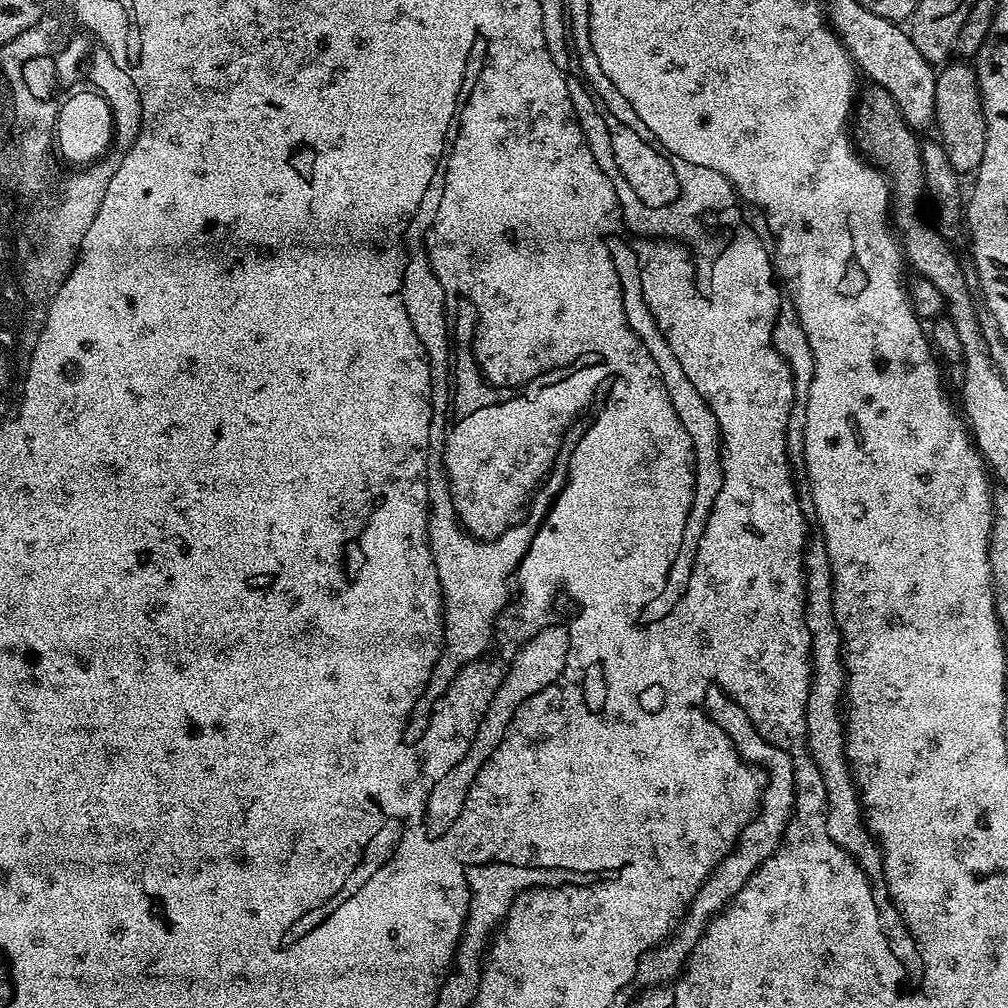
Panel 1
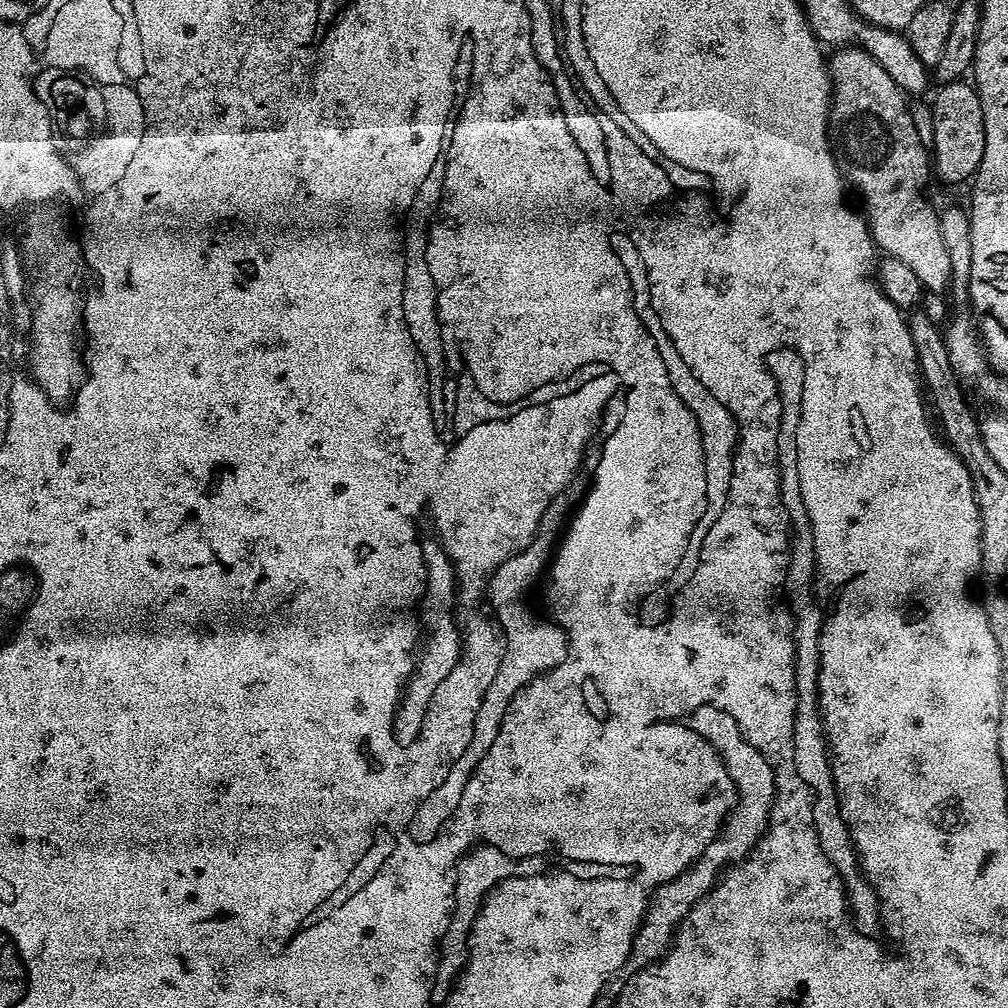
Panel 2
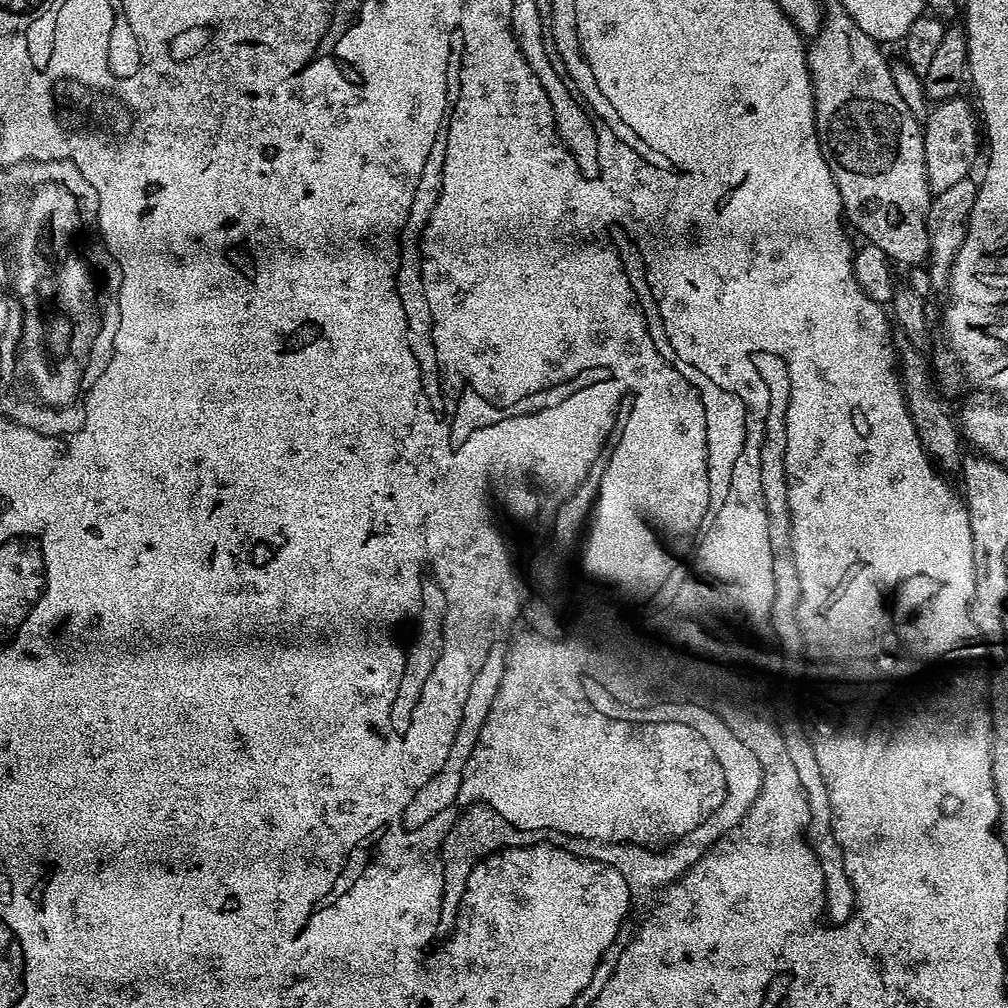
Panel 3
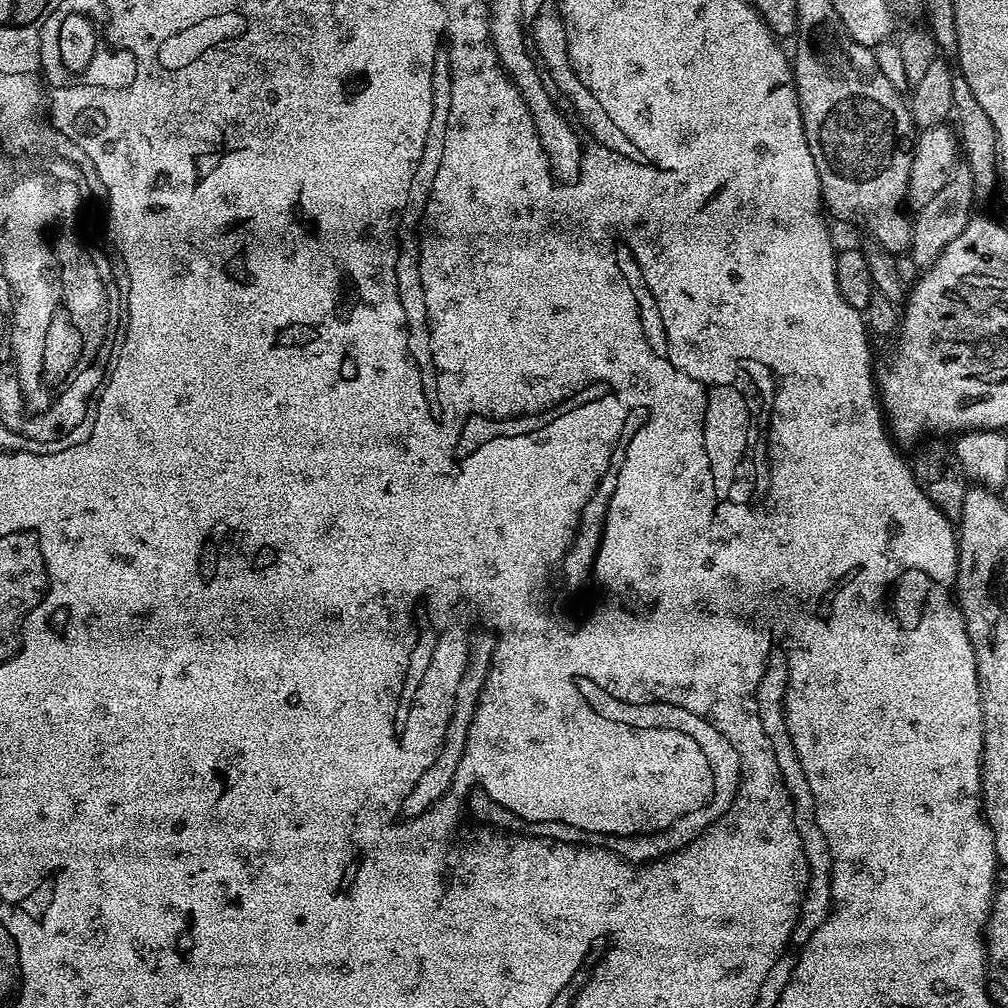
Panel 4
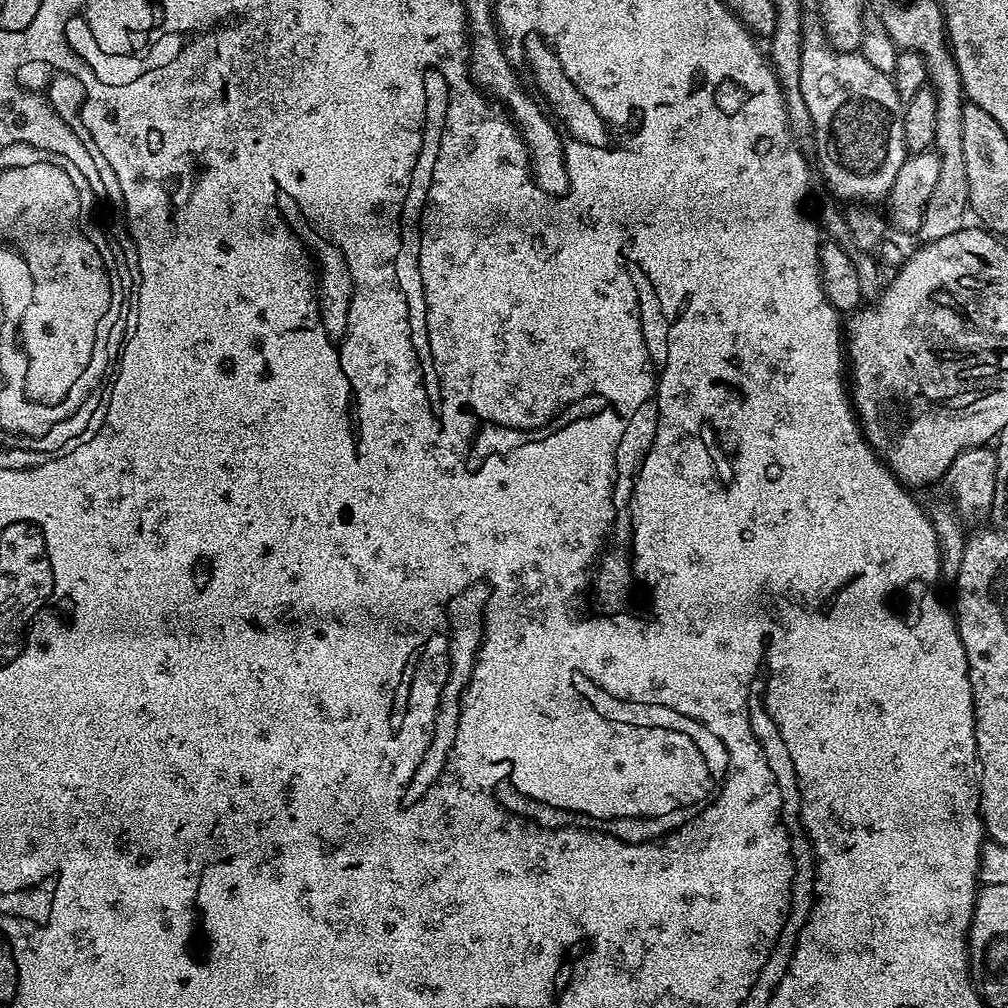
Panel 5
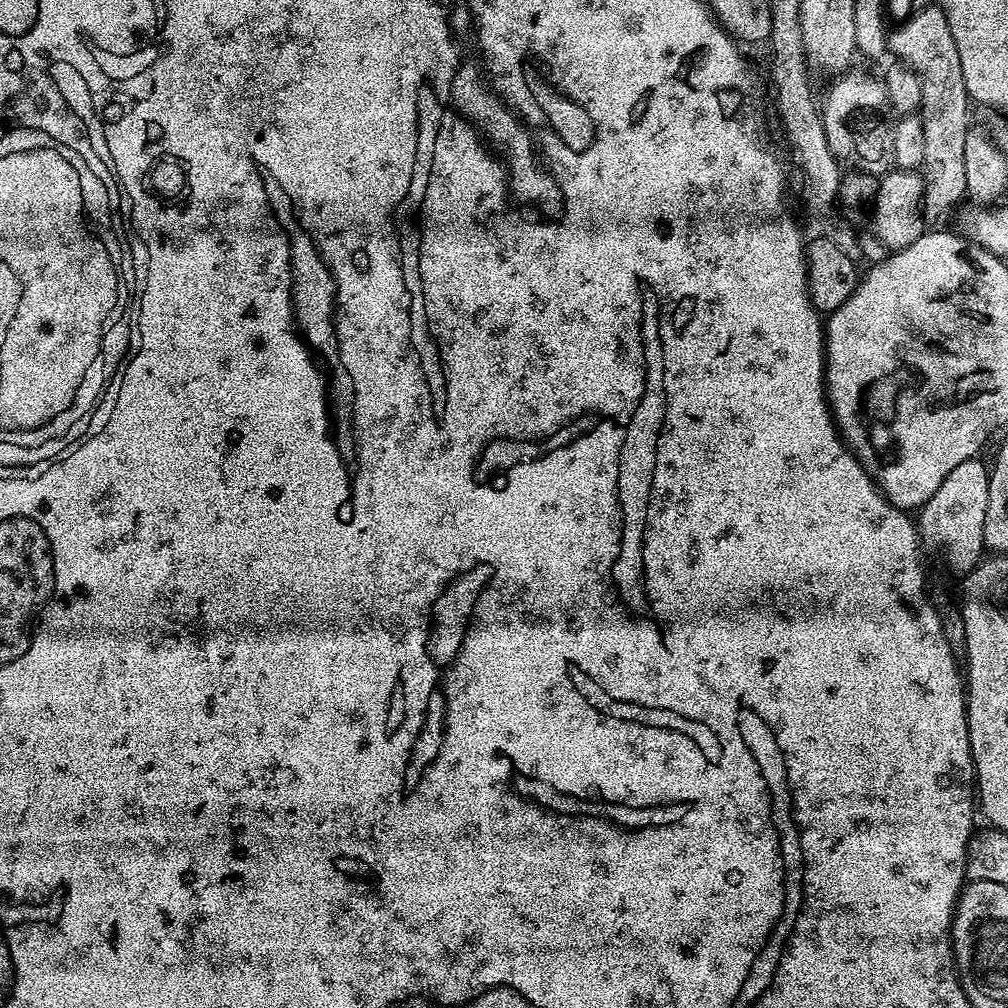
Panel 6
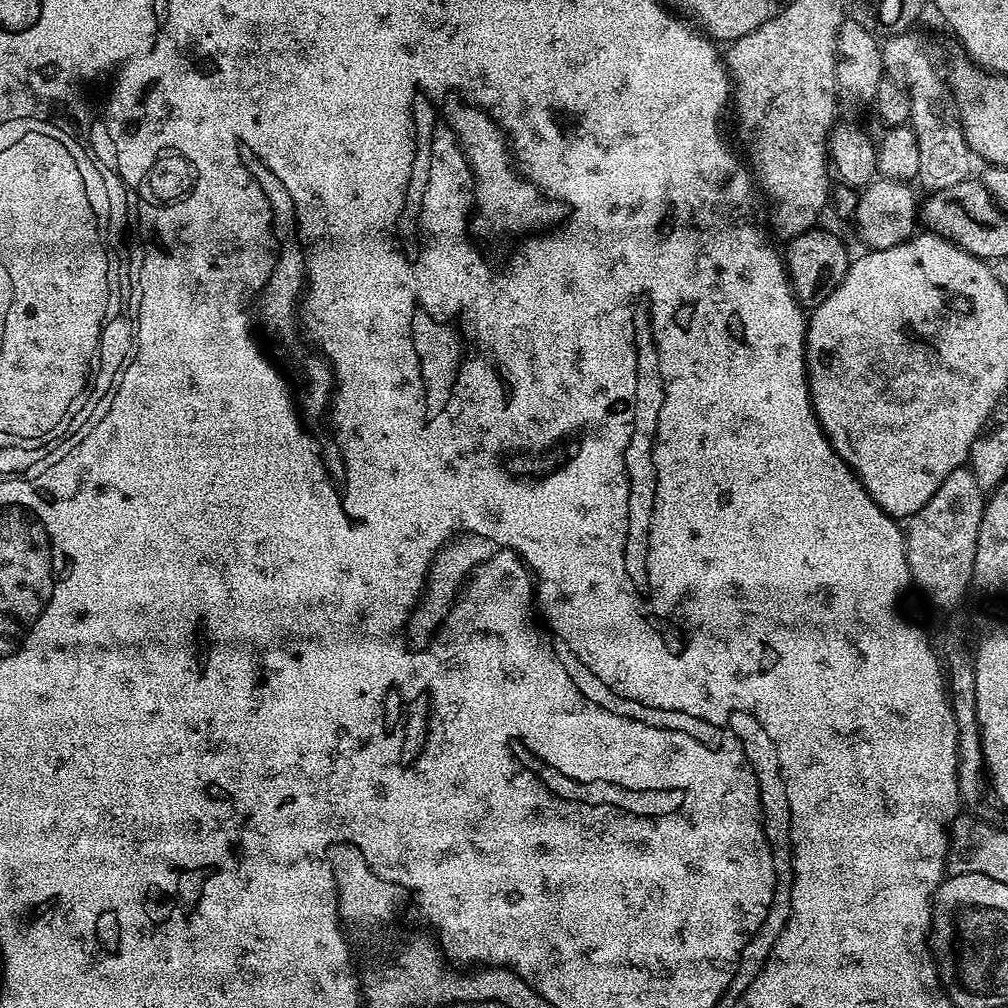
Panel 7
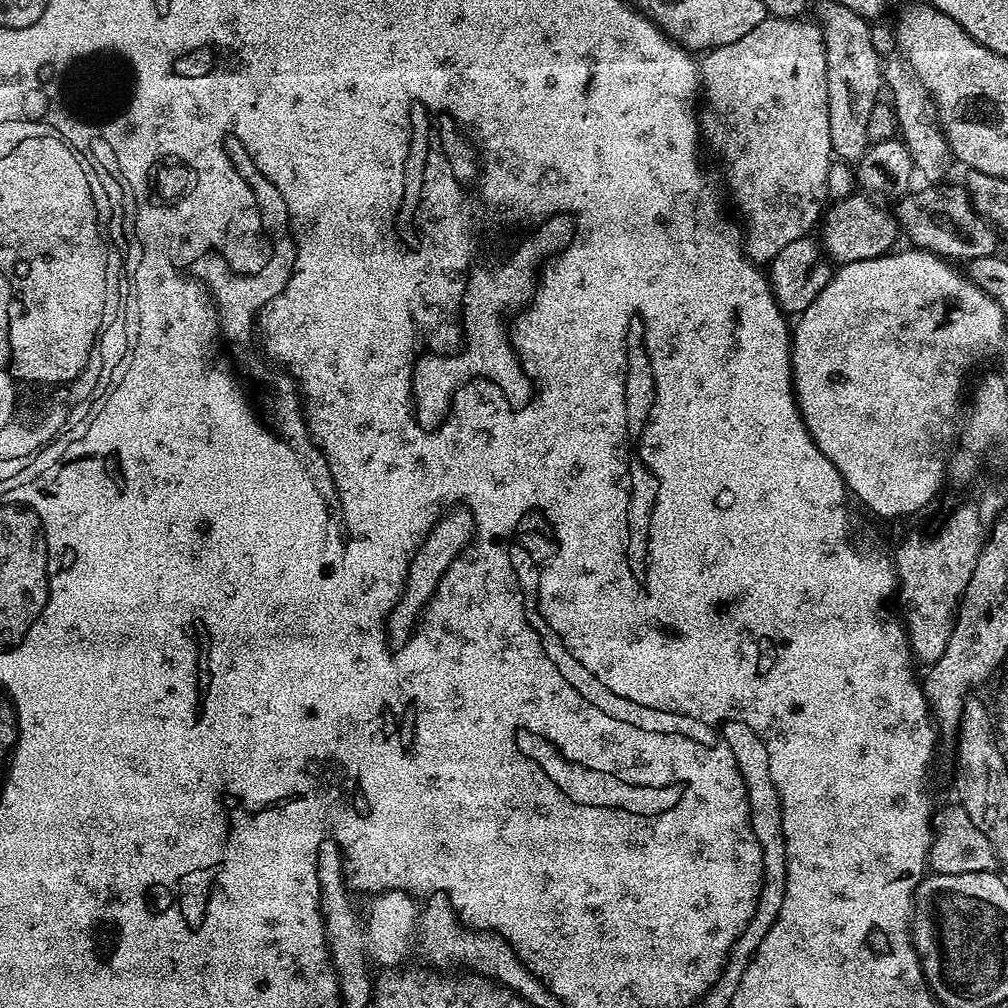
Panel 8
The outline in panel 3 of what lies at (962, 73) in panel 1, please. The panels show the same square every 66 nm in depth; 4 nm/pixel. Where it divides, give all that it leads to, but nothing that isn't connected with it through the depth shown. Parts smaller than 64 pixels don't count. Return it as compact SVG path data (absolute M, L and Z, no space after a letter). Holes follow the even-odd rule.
M959 95L951 96L949 100L939 101L931 109L928 120L922 124L926 174L928 186L933 193L947 190L949 186L954 186L954 182L969 179L971 172L968 171L976 160L976 147L979 144L981 147L982 144L981 137L978 135L977 115L974 113L973 105L971 103L968 105L964 99L963 95Z

